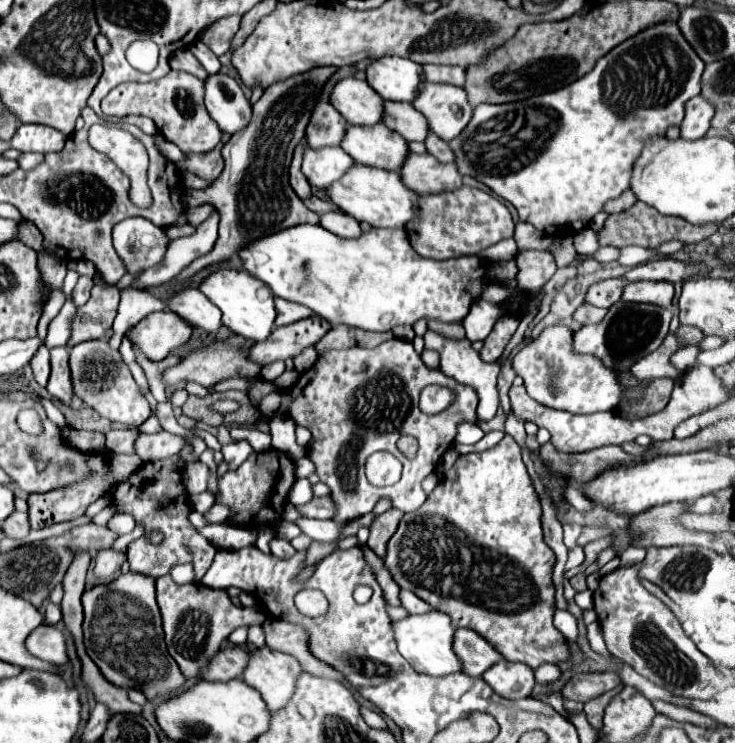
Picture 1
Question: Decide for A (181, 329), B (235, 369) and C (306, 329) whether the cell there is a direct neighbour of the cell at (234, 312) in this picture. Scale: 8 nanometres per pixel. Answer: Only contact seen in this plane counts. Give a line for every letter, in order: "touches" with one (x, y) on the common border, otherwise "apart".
A: apart
B: touches (244, 336)
C: touches (267, 336)

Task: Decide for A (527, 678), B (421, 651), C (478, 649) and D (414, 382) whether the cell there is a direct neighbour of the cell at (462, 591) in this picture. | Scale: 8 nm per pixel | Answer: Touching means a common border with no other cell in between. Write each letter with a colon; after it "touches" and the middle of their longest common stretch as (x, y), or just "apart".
A: touches (519, 662)
B: touches (447, 615)
C: touches (484, 638)
D: touches (421, 504)

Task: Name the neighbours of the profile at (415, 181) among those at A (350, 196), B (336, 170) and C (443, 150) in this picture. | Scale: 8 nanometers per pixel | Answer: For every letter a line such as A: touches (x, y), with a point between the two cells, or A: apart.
A: touches (404, 185)
B: apart
C: touches (438, 160)

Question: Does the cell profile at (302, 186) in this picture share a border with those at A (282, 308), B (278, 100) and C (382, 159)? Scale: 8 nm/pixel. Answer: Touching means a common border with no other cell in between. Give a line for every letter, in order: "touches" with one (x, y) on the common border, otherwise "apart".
A: apart
B: touches (289, 176)
C: apart

